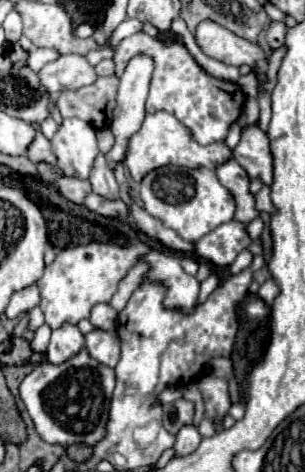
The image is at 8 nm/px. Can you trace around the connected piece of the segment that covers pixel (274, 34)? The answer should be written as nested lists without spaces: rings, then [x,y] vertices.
[[[272,21],[270,29],[268,29],[268,35],[266,35],[266,39],[268,39],[268,43],[270,43],[272,49],[276,49],[278,45],[284,43],[286,31],[288,31],[288,27],[286,27],[284,23],[274,23],[274,21]]]

